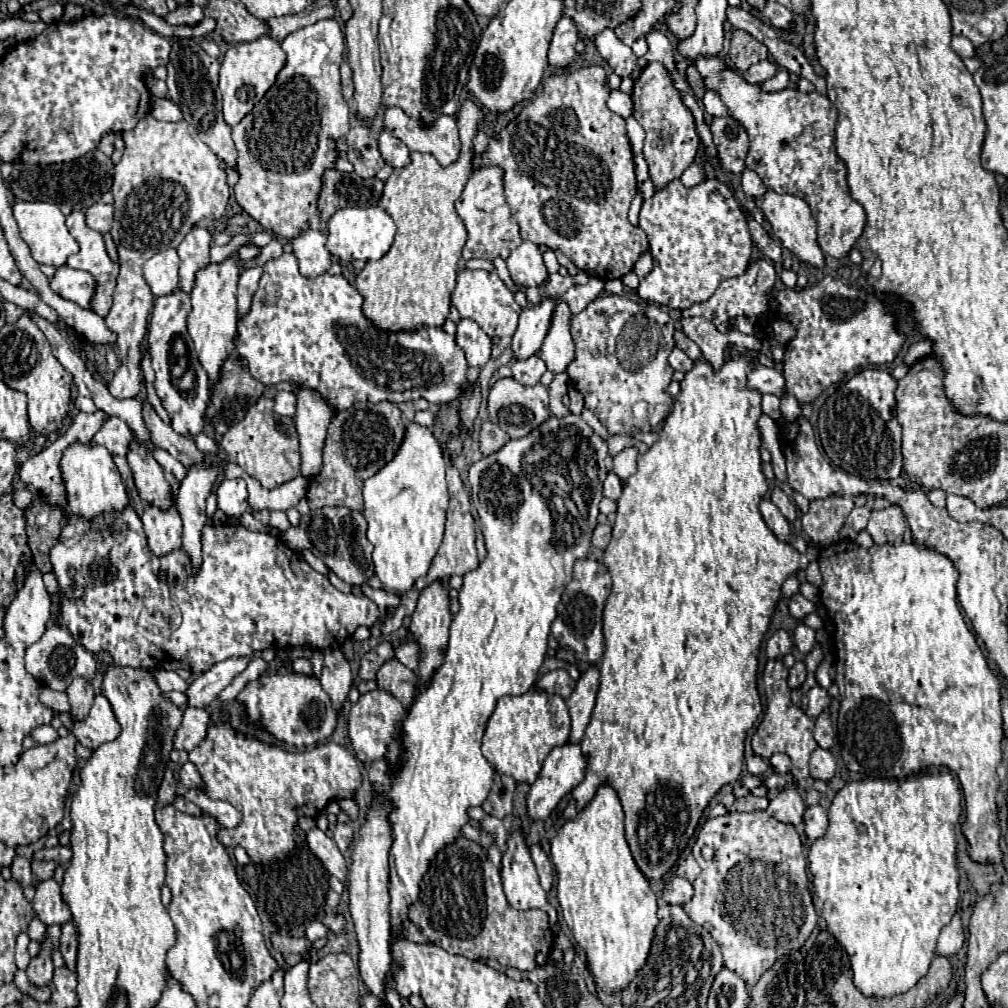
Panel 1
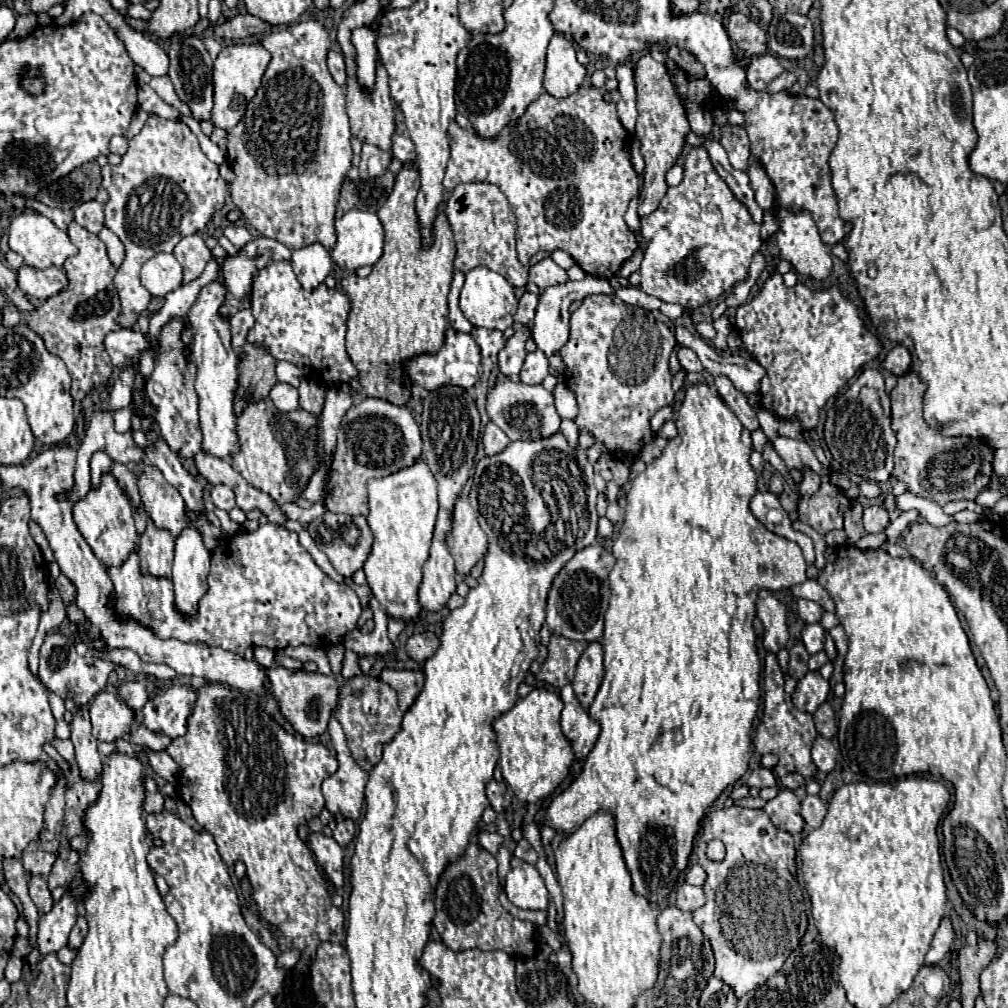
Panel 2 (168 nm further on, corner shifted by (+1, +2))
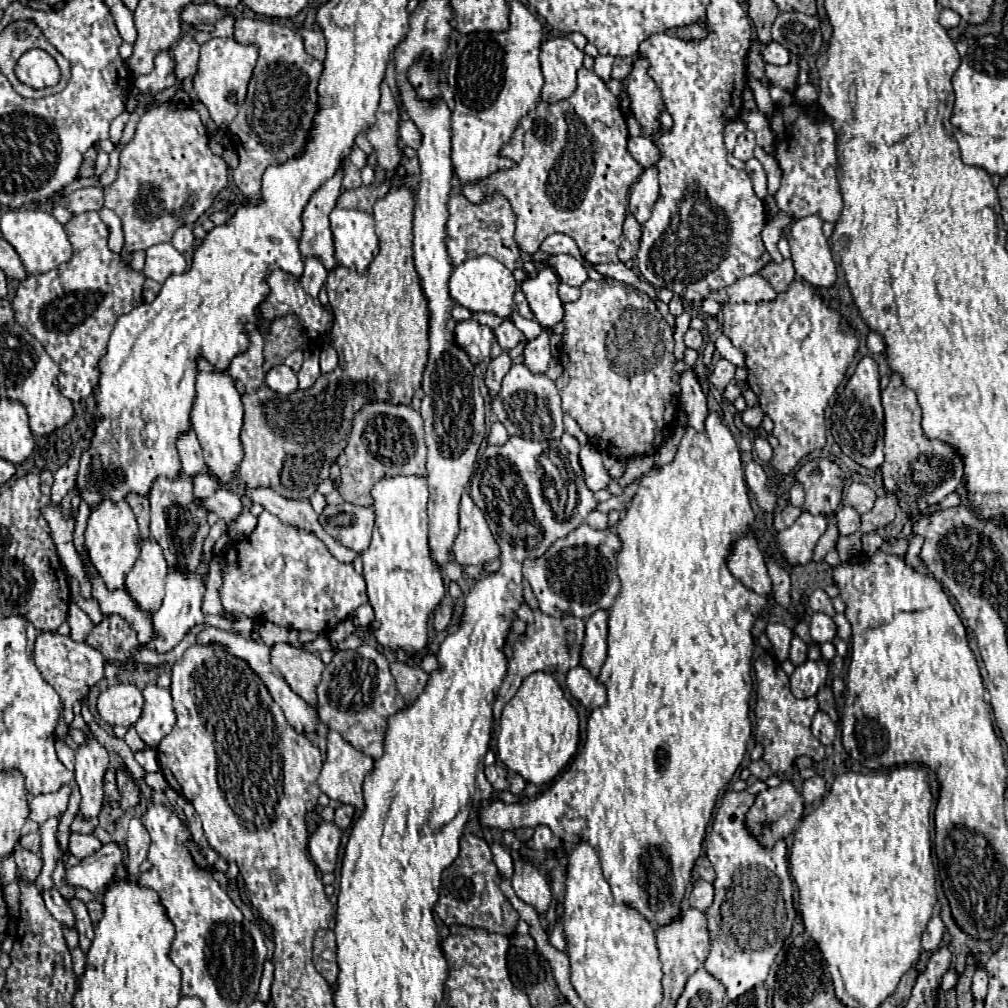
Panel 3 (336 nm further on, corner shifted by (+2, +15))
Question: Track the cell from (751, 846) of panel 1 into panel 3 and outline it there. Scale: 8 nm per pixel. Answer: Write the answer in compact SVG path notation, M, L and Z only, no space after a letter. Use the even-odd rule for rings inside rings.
M747 790L725 792L705 840L705 854L717 878L713 884L715 900L705 912L709 920L711 952L703 966L725 986L725 1000L729 1002L765 982L795 918L793 880L789 876L785 842L781 840L773 850L767 850L749 834L745 828L745 814L753 802L755 796Z

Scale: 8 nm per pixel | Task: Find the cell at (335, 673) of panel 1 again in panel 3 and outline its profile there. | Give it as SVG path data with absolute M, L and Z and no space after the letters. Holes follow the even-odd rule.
M329 732L327 758L325 758L323 770L319 774L319 788L329 798L339 800L341 804L351 804L355 810L363 810L363 780L365 780L367 772L371 772L371 768L373 768L373 758L365 756L363 752L359 752L351 744L347 744L339 736L339 732Z

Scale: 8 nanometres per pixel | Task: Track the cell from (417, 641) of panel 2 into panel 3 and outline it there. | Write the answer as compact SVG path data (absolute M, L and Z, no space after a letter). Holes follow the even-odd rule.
M449 604L439 606L439 608L435 610L435 614L433 614L433 626L435 626L435 630L437 630L437 632L445 630L445 628L449 626L449 622L451 622L451 616L453 616L453 608L451 608Z

